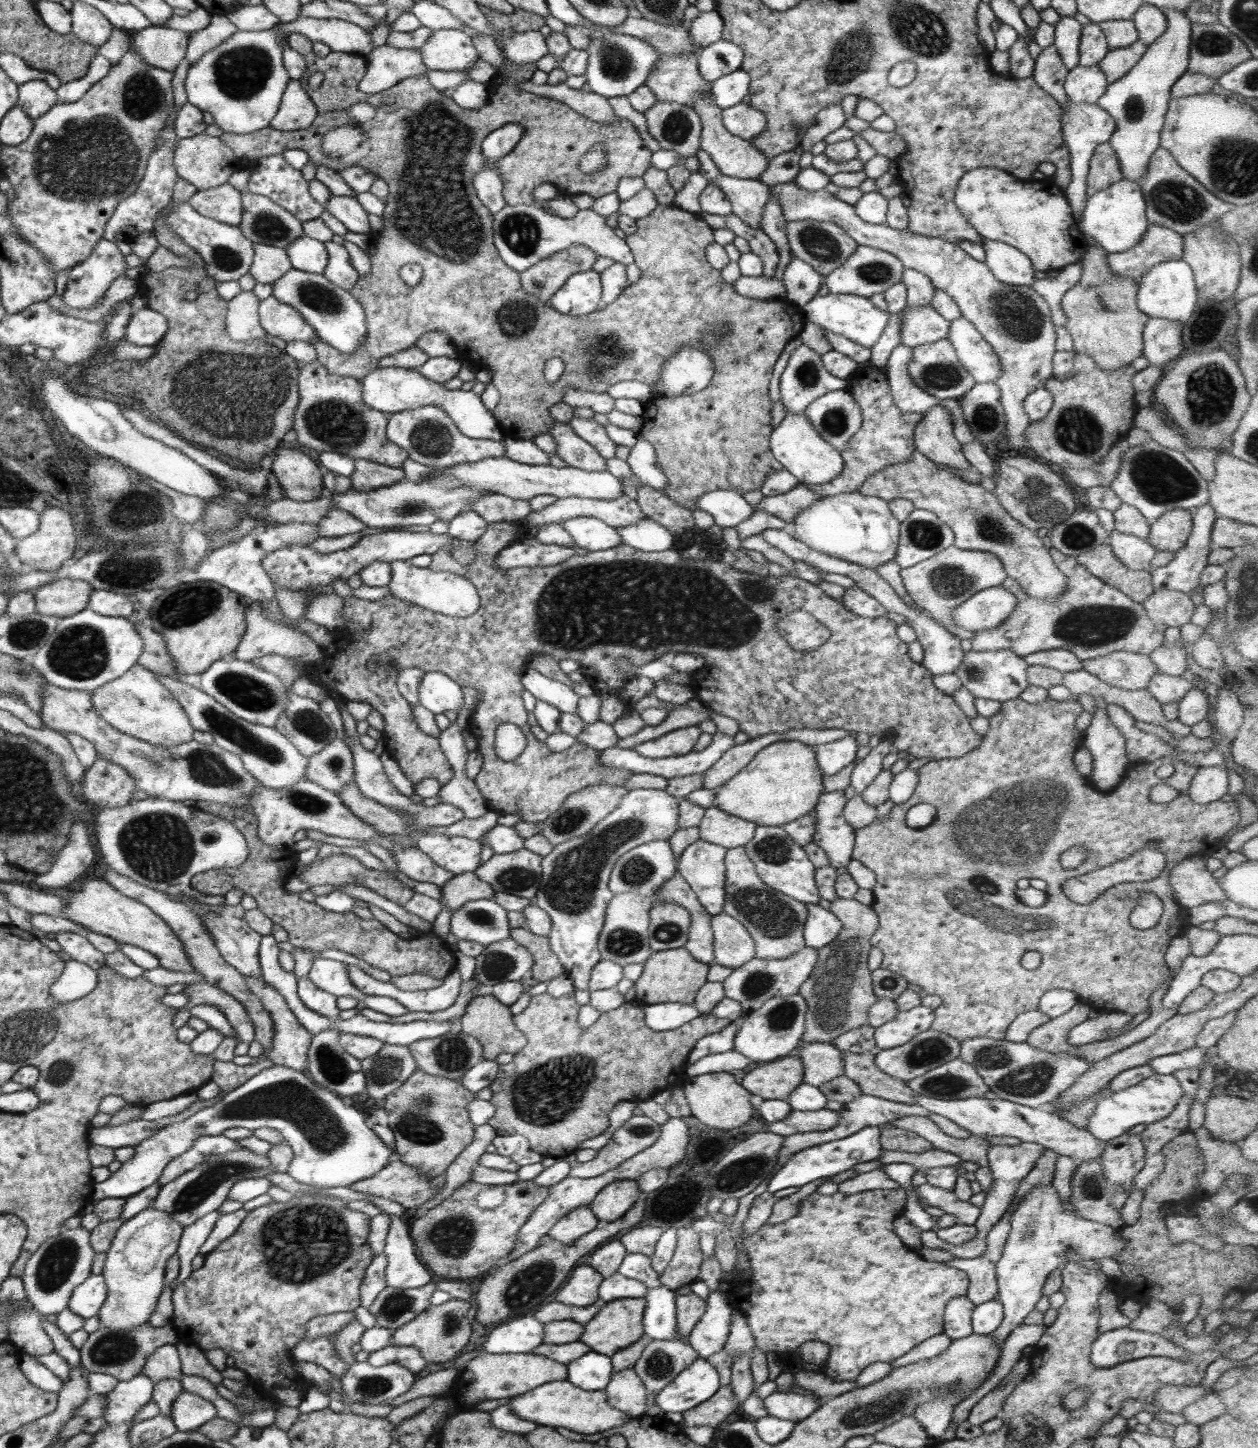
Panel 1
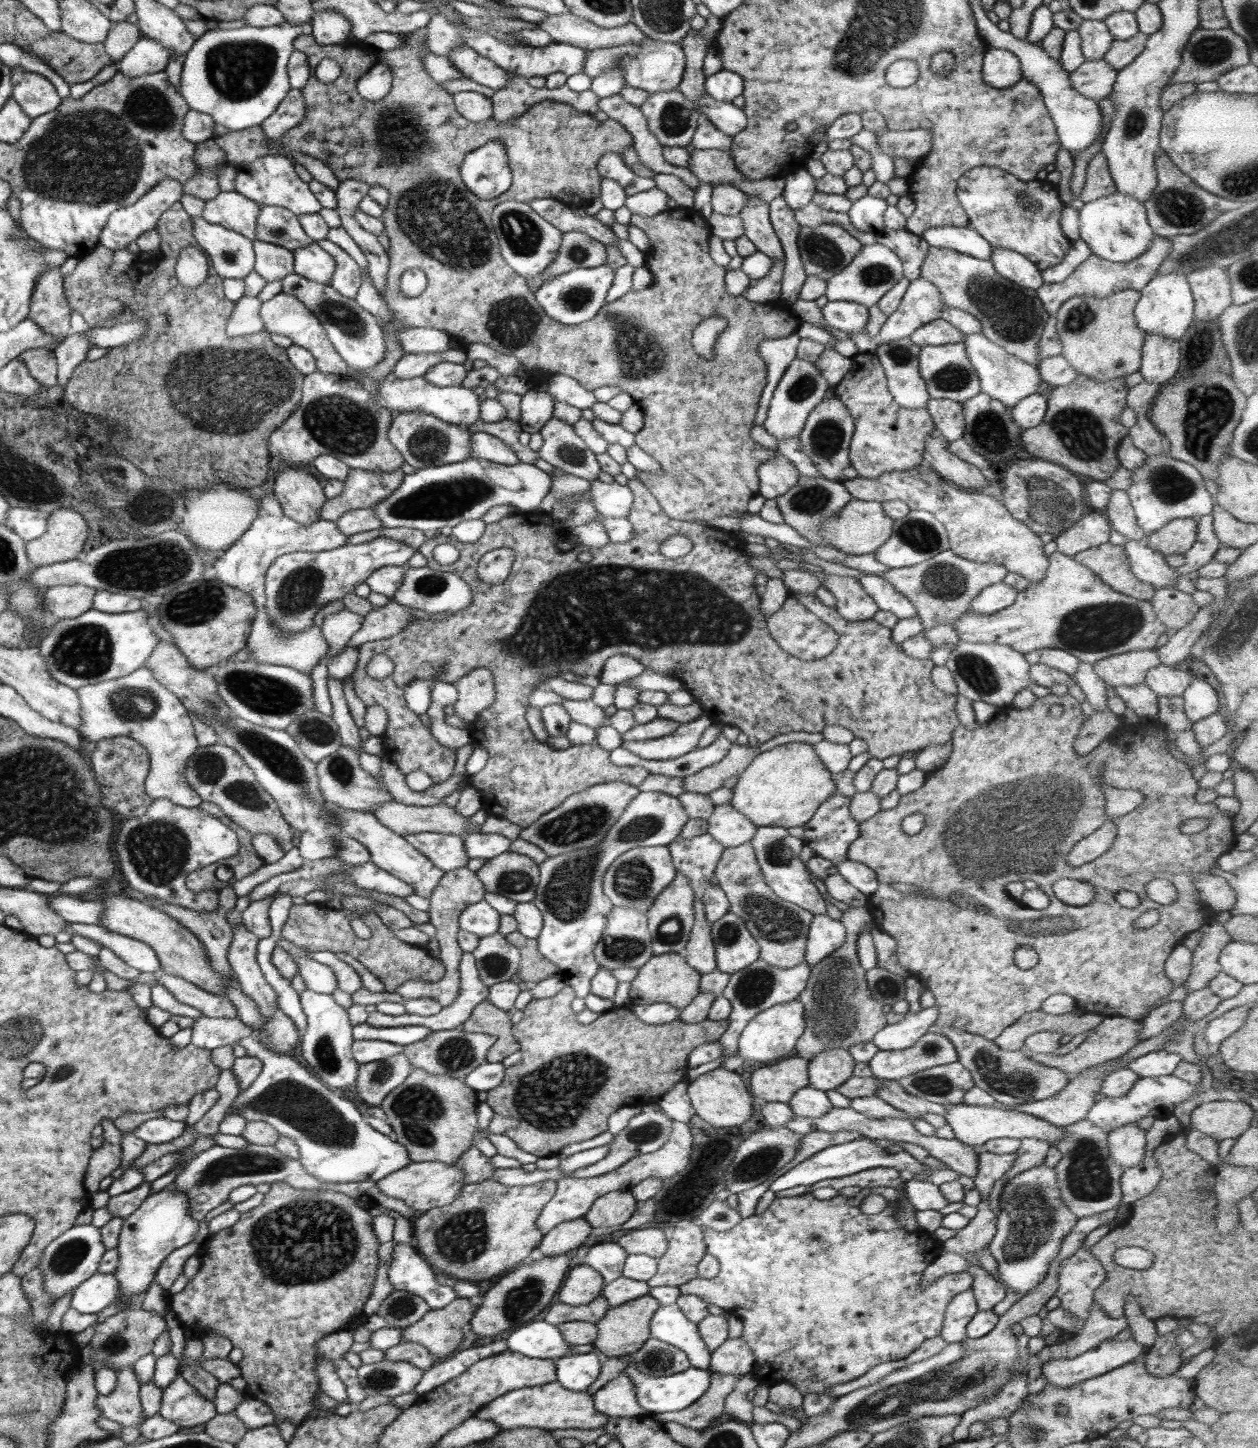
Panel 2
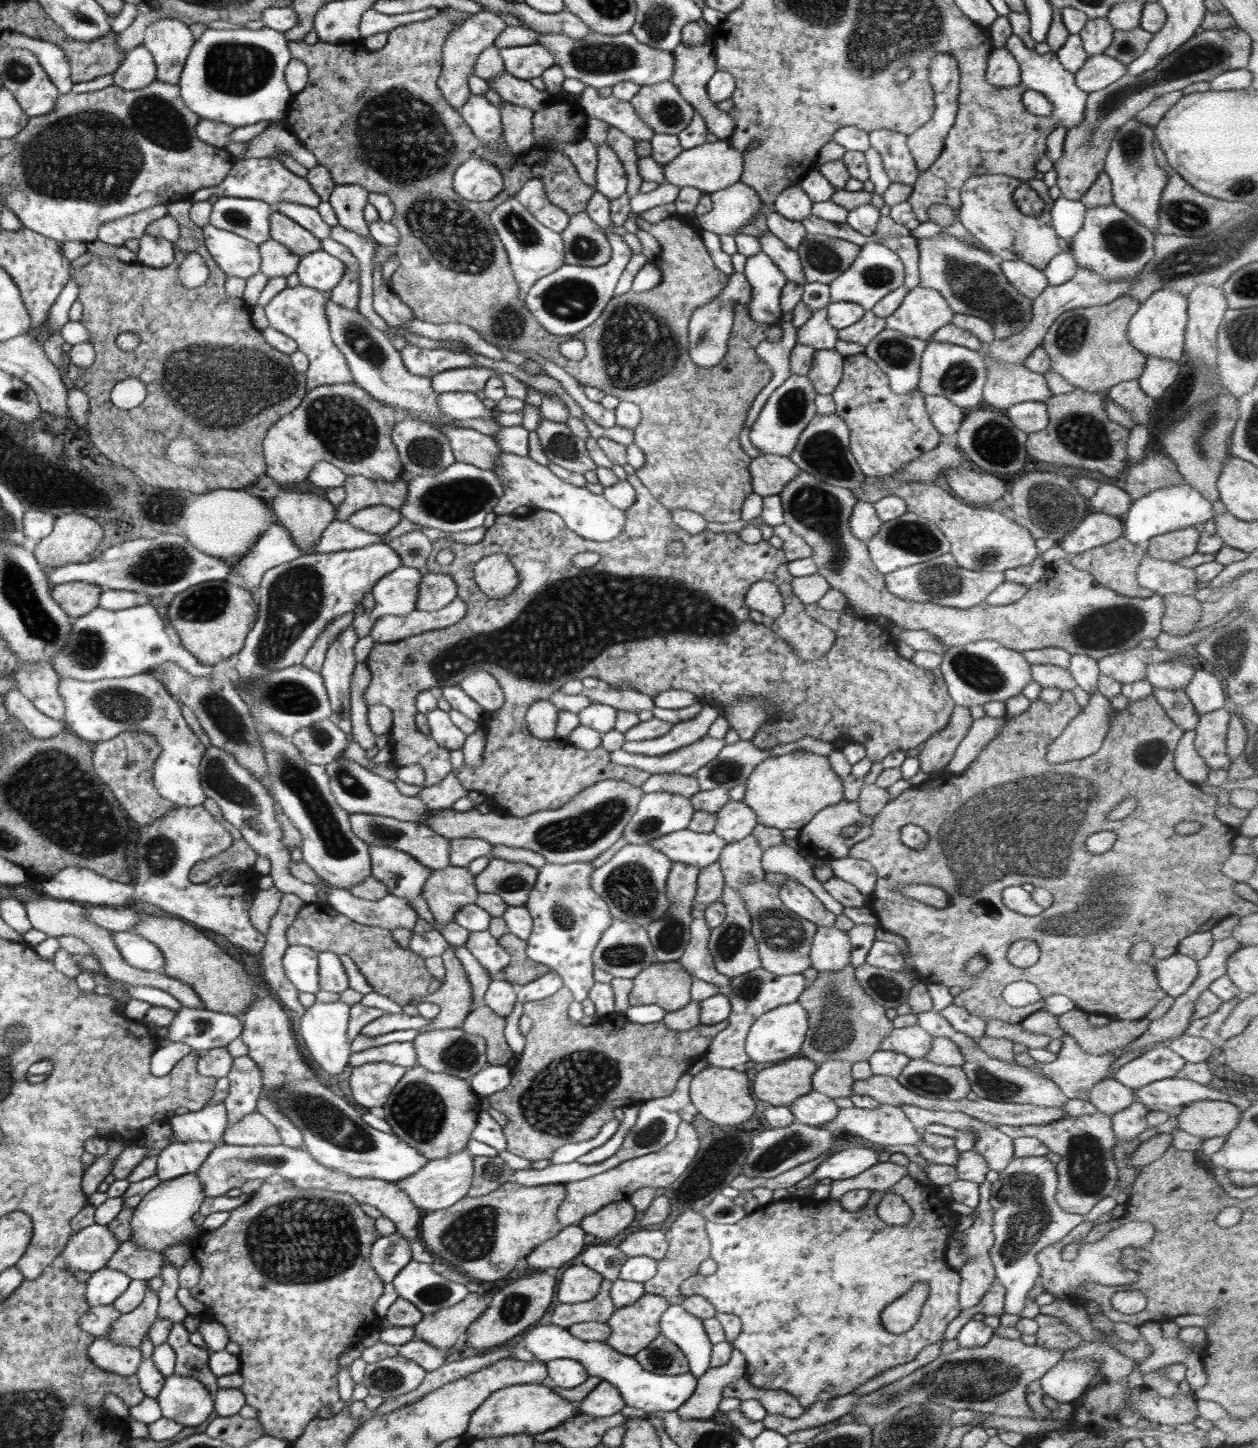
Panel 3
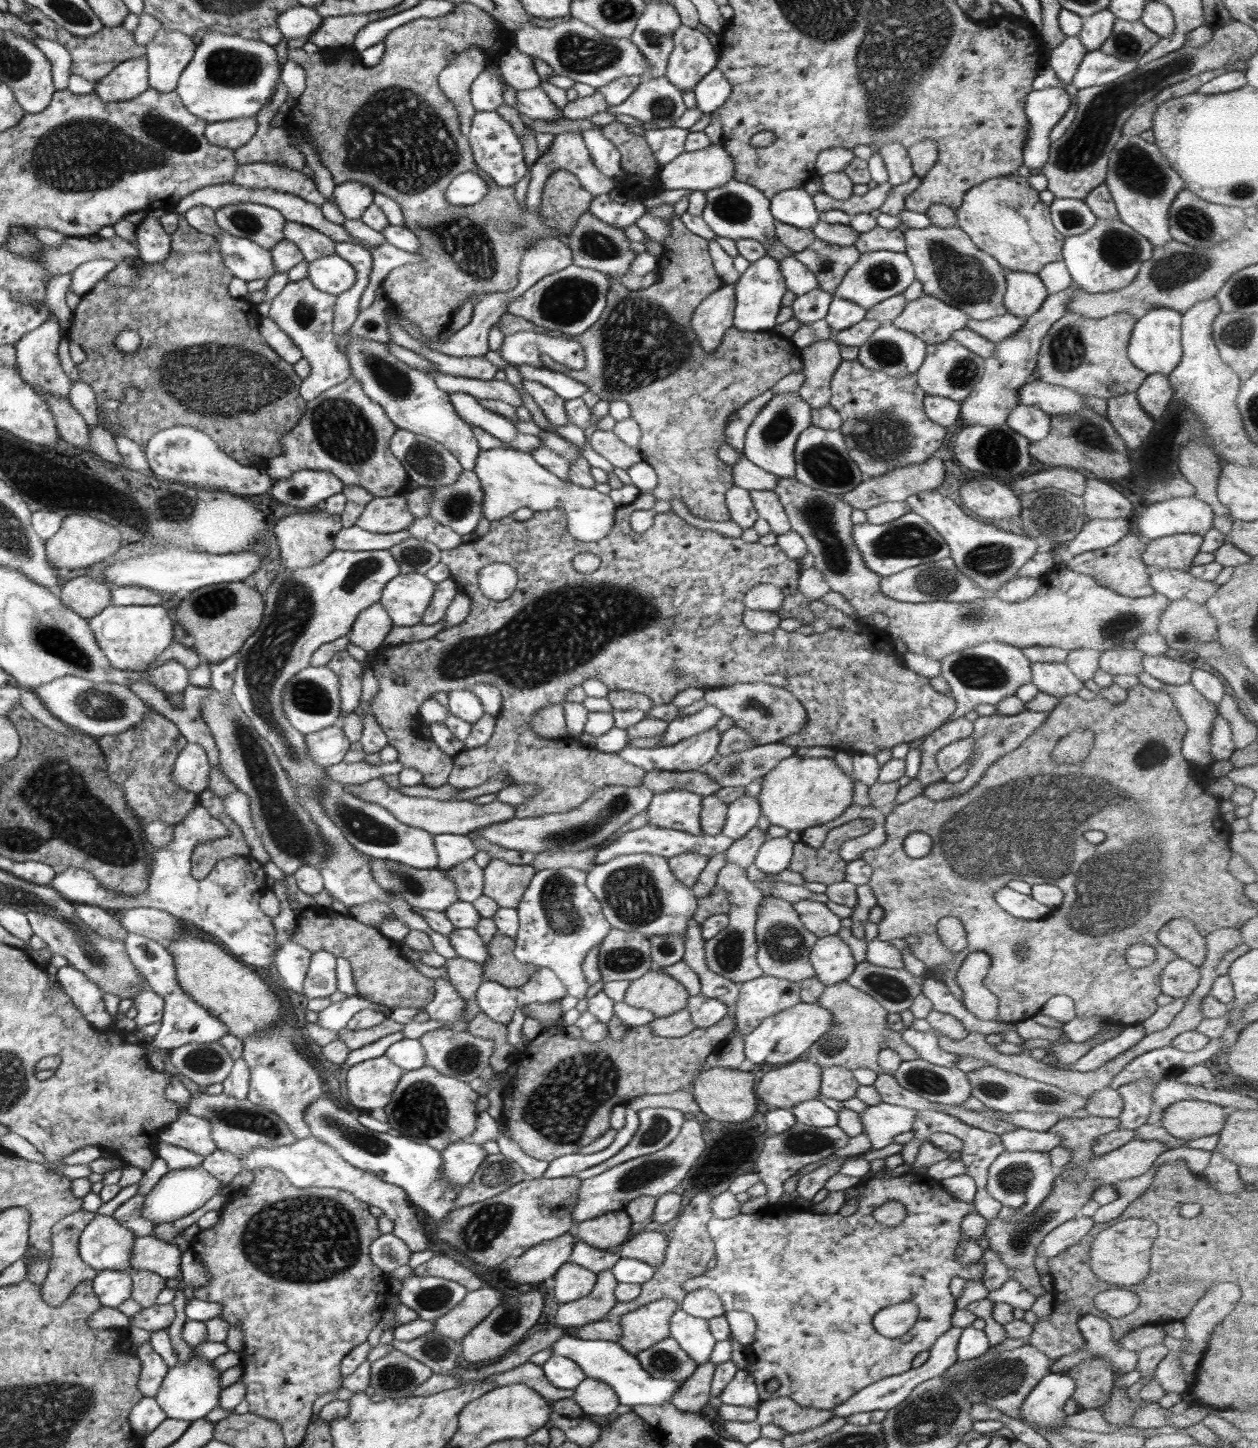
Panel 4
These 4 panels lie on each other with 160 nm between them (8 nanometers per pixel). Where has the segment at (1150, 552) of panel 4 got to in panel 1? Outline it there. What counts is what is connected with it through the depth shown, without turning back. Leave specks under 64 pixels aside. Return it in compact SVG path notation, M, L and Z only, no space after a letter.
M1175 509L1165 512L1151 524L1148 538L1157 551L1169 550L1174 553L1180 550L1188 540L1193 525L1193 512Z

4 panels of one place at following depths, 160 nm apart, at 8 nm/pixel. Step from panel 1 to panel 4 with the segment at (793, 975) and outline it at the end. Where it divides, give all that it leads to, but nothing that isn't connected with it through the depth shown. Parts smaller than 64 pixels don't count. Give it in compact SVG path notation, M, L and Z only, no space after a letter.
M762 975L760 978L754 978L752 981L740 984L734 1016L737 1022L737 1028L734 1031L741 1037L750 1034L750 1031L760 1026L764 1018L768 1018L770 1015L776 1014L781 1010L796 1006L801 1001L800 991L800 983L768 975Z

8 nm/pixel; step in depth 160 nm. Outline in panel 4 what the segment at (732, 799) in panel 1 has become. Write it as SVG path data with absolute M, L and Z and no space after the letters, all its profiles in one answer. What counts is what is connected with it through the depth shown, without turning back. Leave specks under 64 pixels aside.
M792 755L778 762L778 765L770 770L760 780L761 793L757 796L760 803L761 814L770 824L781 826L786 830L802 832L811 826L818 826L824 822L832 822L842 816L846 809L853 804L854 780L846 776L833 758L806 758Z

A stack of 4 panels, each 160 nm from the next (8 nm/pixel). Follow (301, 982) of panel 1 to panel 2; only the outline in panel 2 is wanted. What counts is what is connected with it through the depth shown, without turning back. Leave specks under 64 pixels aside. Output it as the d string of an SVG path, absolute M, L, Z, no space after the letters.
M308 988L299 994L304 1014L307 1016L305 1032L302 1033L302 1058L314 1068L312 1074L318 1077L330 1088L354 1086L359 1062L354 1060L353 1025L348 1019L348 1013L332 998L331 994L316 993Z

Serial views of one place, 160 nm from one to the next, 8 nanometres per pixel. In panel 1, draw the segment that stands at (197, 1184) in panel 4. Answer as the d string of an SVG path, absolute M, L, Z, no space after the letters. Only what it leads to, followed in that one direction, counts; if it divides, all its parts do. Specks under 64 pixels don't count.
M151 1206L130 1218L130 1220L123 1222L112 1239L110 1249L106 1253L103 1271L101 1272L107 1286L106 1300L99 1308L97 1315L102 1327L113 1331L134 1330L134 1328L140 1328L142 1324L148 1324L148 1320L150 1320L150 1316L152 1316L152 1312L156 1308L158 1297L167 1283L164 1278L165 1269L169 1259L176 1255L176 1248L182 1232L182 1226L177 1225L170 1214L158 1212Z

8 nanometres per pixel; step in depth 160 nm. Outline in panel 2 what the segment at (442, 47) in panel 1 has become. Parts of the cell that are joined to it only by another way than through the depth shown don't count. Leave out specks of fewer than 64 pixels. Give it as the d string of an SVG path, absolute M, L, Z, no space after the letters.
M466 43L453 48L446 57L458 70L462 71L463 76L482 84L482 86L489 86L495 91L508 86L511 82L505 70L496 66L489 58L480 56Z

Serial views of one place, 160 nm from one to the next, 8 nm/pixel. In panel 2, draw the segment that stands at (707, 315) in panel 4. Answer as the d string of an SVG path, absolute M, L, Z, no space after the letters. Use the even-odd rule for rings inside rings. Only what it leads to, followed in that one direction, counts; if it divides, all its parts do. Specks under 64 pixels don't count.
M770 259L772 267L766 277L756 281L750 281L750 285L744 292L742 297L758 304L778 303L781 296L781 282L784 271L784 260ZM722 316L703 318L693 330L691 343L694 352L700 355L702 359L706 359L706 361L714 359L717 338L727 326L728 321Z

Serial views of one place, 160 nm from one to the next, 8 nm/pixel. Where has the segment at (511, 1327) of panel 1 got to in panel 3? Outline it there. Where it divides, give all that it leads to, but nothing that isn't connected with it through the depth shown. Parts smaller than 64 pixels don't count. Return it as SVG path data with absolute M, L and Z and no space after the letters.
M550 1324L550 1326L536 1326L528 1334L518 1338L536 1358L544 1363L558 1359L572 1359L581 1362L588 1376L597 1376L602 1381L613 1384L622 1395L626 1406L640 1408L647 1413L672 1412L679 1410L683 1402L693 1395L697 1385L697 1378L690 1372L684 1374L659 1375L644 1370L634 1357L619 1353L606 1342L583 1341L573 1336L568 1330Z

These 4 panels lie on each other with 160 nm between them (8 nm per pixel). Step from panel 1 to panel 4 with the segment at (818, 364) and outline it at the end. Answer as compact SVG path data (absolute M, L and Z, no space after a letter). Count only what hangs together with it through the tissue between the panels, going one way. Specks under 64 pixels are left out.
M783 392L774 395L760 410L745 434L743 456L756 466L780 478L795 476L794 449L798 435L811 424L813 408L799 395L799 392Z

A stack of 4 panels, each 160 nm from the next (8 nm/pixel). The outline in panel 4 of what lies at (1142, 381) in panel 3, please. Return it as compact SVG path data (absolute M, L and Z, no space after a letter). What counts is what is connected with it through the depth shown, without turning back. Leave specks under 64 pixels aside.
M1161 373L1147 375L1143 384L1136 391L1139 403L1152 416L1152 420L1161 420L1173 398L1169 376Z

